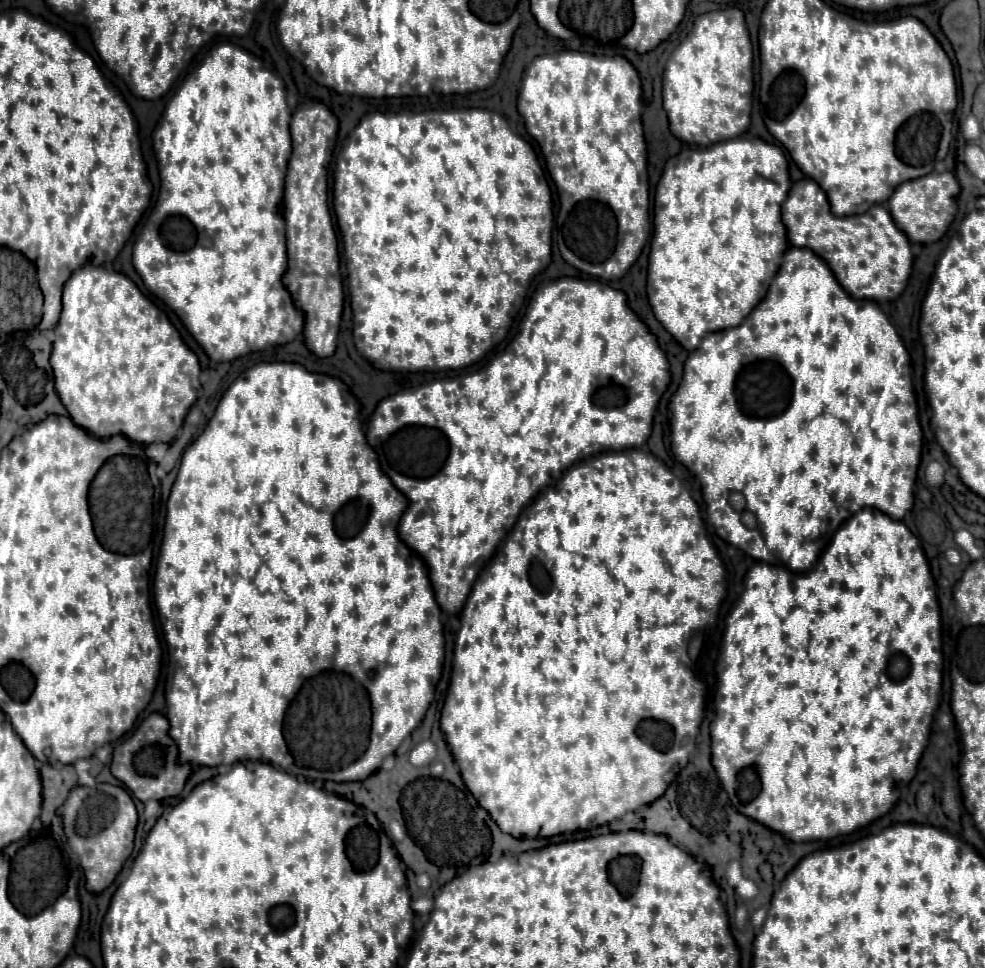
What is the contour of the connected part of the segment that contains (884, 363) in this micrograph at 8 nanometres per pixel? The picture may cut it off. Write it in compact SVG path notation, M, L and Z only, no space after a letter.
M795 246L789 248L761 304L739 326L713 332L705 336L705 340L701 340L699 348L687 358L685 370L683 370L683 382L675 392L675 396L671 398L673 452L701 480L709 522L715 526L717 534L725 542L753 556L755 560L781 564L793 572L805 572L807 568L815 566L819 552L825 548L831 536L835 536L839 524L843 524L843 520L847 520L855 512L867 506L873 506L889 514L891 518L901 520L903 502L905 502L905 512L911 510L913 506L913 484L917 478L921 444L923 444L923 432L919 426L913 384L911 384L911 378L907 376L907 364L911 364L909 352L903 346L903 340L895 332L893 324L889 324L889 318L881 312L877 302L851 298L835 280L829 264L821 256L817 256L813 250L795 248Z

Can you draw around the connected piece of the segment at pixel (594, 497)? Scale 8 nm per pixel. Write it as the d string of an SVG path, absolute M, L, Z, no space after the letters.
M601 452L567 470L557 486L543 490L525 506L509 540L499 548L491 564L479 574L461 616L461 630L455 640L453 674L441 712L441 730L461 768L461 776L477 798L491 812L503 832L515 838L549 838L575 830L589 830L613 822L639 806L663 796L665 788L689 762L703 720L704 685L687 668L687 644L693 632L717 616L723 600L725 568L703 532L704 521L695 500L683 482L669 472L651 452Z

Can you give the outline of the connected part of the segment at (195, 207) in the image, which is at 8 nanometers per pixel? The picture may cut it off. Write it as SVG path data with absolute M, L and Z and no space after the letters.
M221 44L205 58L205 64L191 72L183 86L177 90L165 109L163 118L154 132L153 141L158 162L161 162L163 184L159 200L139 234L133 246L133 266L141 274L149 292L161 298L171 310L177 312L187 330L195 336L195 340L203 346L207 356L217 362L235 360L249 352L263 350L267 346L287 344L295 340L303 332L303 312L295 308L289 290L283 286L283 274L287 270L287 252L285 252L285 218L283 218L284 179L291 156L291 134L289 123L291 112L285 100L283 80L277 78L271 70L263 68L259 58L235 48L231 44Z

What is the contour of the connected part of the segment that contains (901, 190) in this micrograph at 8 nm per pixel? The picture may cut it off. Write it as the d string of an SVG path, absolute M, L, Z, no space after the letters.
M941 172L941 174L927 174L915 180L903 182L899 188L895 188L893 196L889 198L889 212L897 226L909 236L911 242L935 242L939 240L955 212L957 212L957 196L961 192L961 186L953 172Z

